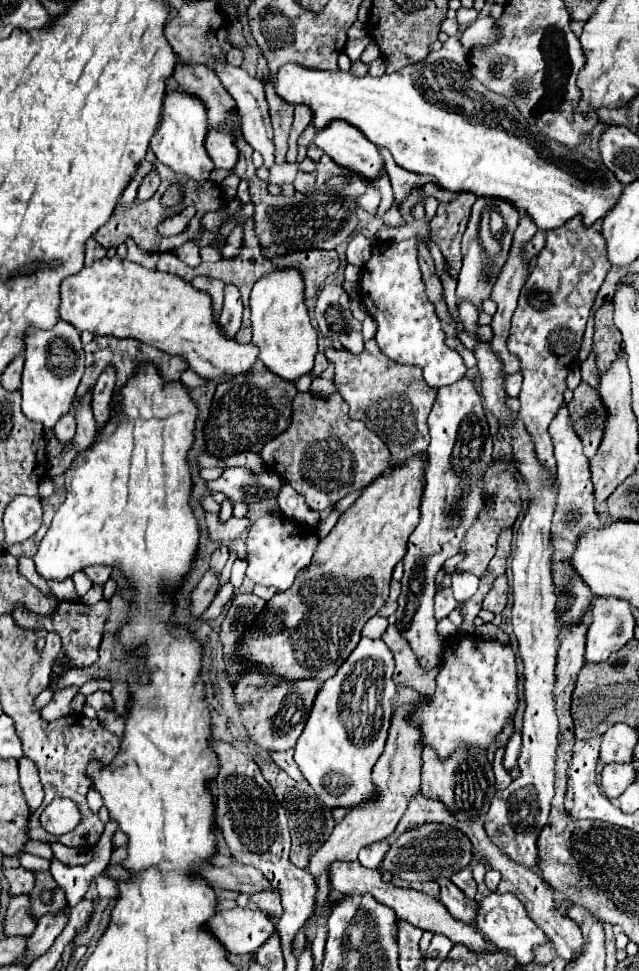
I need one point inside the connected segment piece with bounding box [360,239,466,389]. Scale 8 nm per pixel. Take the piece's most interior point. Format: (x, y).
(409, 331)

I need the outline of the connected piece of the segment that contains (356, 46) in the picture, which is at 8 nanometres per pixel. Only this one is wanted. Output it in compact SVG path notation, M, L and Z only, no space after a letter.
M364 37L364 39L350 39L350 41L346 43L346 55L350 57L352 63L360 59L360 55L362 55L362 51L364 51L364 47L366 47L368 43L370 43L370 37Z

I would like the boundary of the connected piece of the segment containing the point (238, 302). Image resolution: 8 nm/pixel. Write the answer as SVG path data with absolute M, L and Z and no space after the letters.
M226 285L226 295L224 295L224 309L220 315L218 325L224 329L228 337L234 337L236 331L240 329L242 323L242 299L236 287Z

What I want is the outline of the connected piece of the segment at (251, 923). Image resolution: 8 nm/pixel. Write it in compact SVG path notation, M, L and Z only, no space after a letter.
M234 907L216 913L206 921L206 929L222 943L226 953L234 955L254 953L266 937L274 933L274 925L268 915L250 907Z

